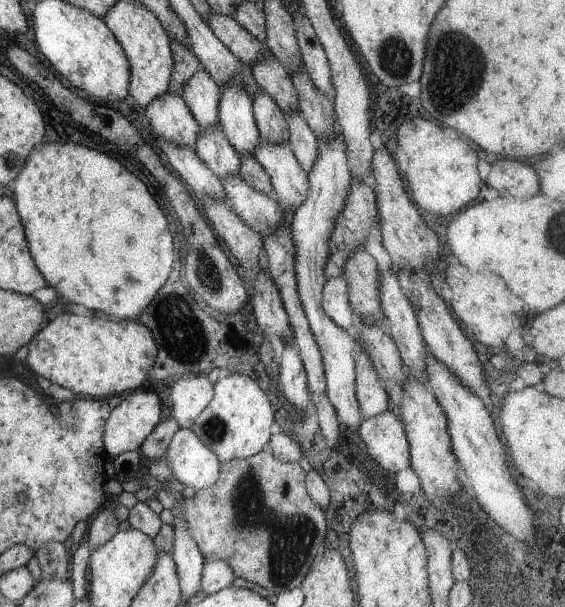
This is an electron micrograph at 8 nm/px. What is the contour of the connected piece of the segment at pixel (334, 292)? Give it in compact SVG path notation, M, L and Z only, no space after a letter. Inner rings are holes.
M343 276L330 277L323 285L322 309L344 331L352 327L355 315L350 307L348 292L348 283Z

